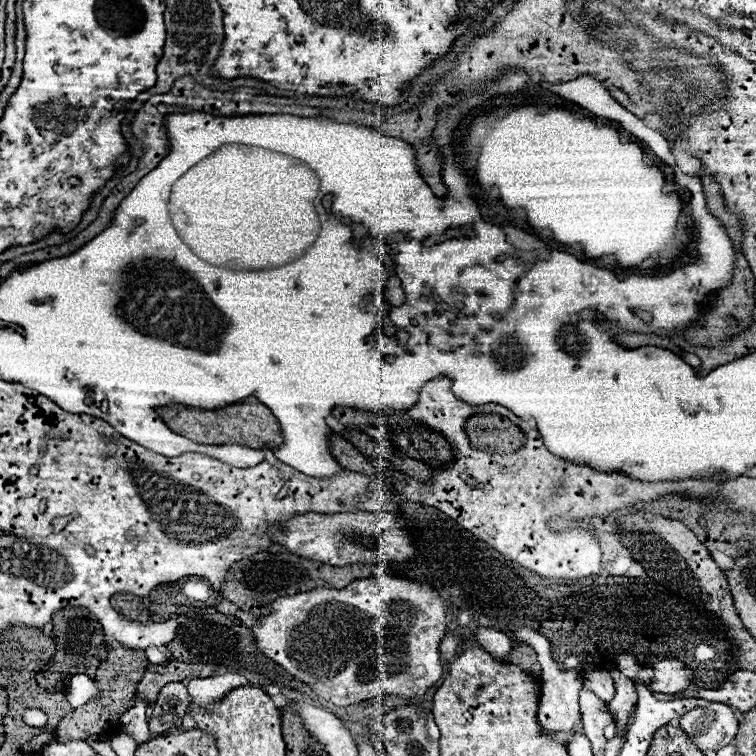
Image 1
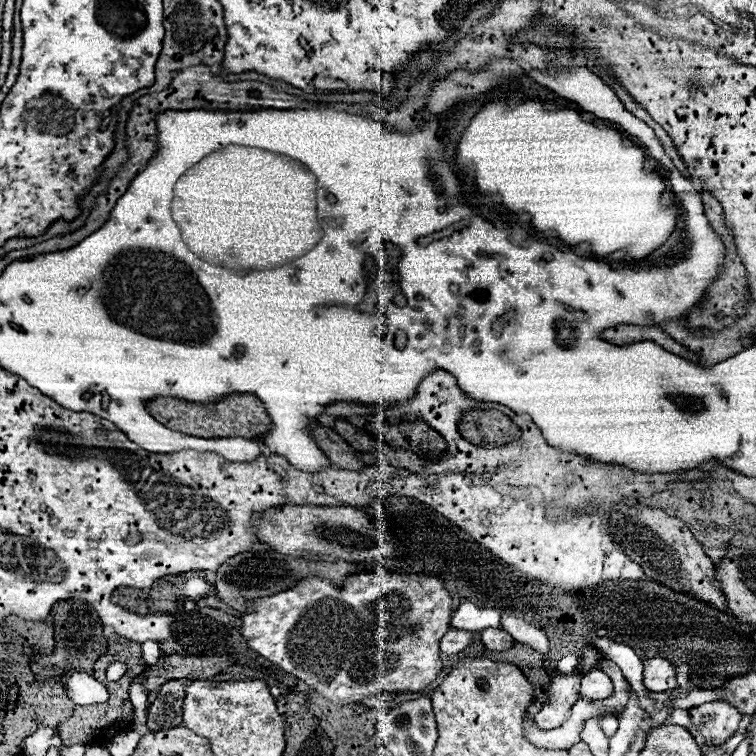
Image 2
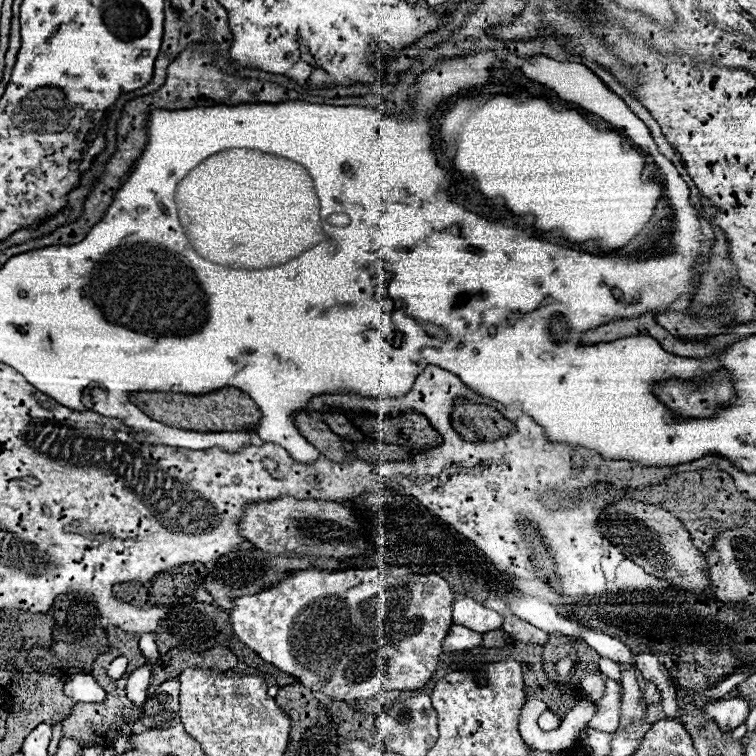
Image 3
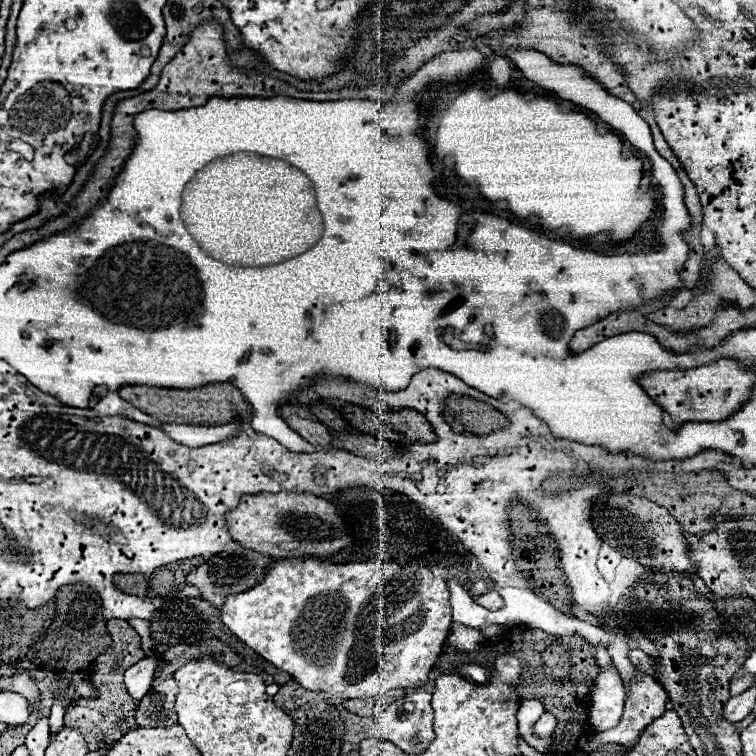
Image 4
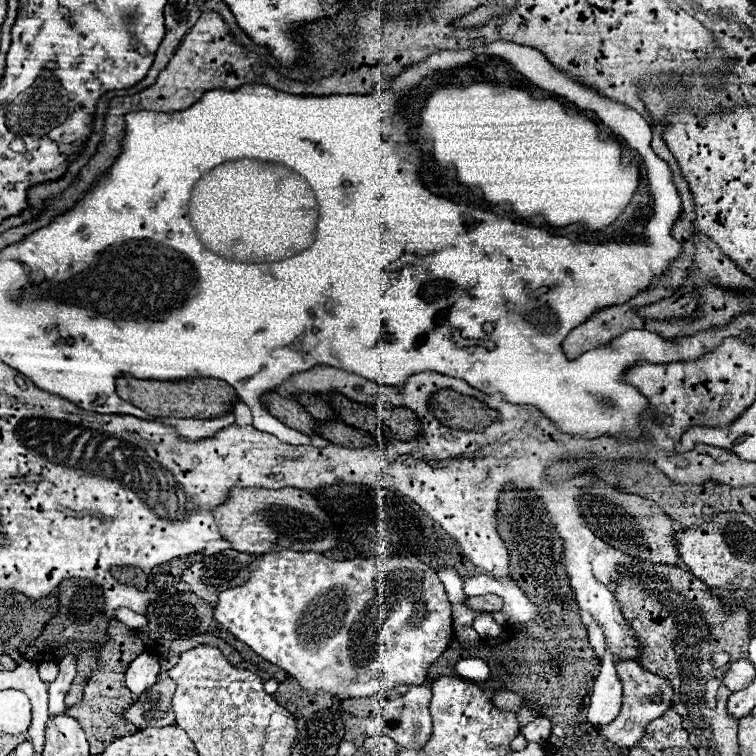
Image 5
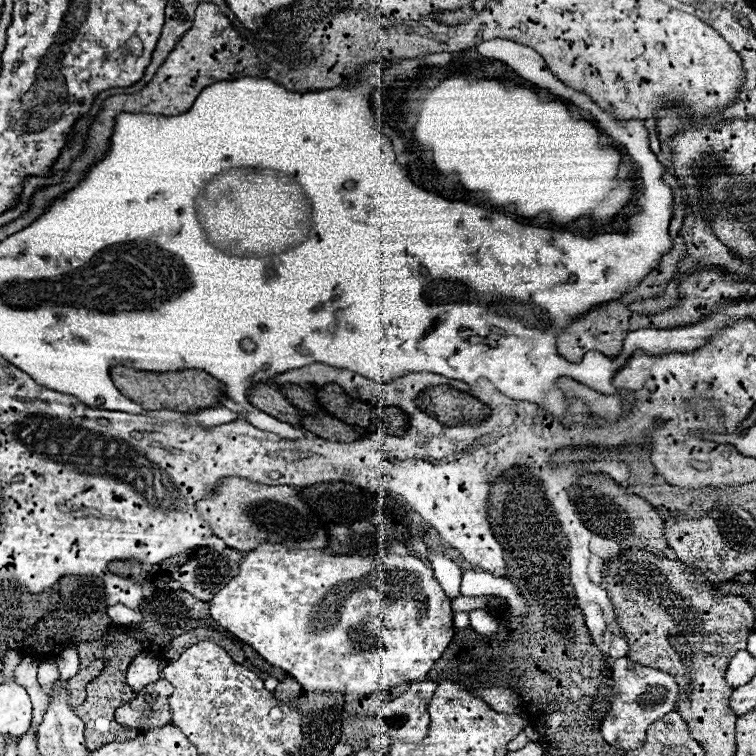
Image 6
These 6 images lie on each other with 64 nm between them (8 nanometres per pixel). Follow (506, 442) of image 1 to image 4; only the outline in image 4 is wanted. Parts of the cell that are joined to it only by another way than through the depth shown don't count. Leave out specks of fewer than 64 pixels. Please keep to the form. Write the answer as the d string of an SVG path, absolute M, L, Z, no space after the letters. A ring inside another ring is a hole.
M454 394L448 398L444 418L454 432L476 434L476 436L486 436L492 430L508 426L508 418L502 416L492 406Z

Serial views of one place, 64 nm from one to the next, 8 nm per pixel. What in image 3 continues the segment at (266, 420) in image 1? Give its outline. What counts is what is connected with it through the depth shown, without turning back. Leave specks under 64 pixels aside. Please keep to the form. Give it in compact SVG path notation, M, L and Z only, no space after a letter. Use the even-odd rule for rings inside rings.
M222 388L204 396L188 396L188 394L134 394L130 400L146 412L150 418L164 422L166 426L194 432L220 432L220 430L256 430L262 418L258 404L238 388Z

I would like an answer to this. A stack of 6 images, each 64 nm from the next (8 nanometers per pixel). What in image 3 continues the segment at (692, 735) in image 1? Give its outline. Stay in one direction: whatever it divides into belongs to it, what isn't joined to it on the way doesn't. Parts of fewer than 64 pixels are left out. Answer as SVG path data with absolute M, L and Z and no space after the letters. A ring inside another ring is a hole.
M740 698L716 700L716 702L710 702L710 706L704 706L704 710L706 710L706 716L714 720L722 732L732 732L736 726L744 724L748 716L748 702Z

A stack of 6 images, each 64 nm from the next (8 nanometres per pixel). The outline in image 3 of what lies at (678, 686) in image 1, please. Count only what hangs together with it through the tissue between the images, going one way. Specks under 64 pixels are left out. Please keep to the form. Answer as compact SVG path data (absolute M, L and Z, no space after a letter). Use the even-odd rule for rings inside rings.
M638 654L636 656L636 668L642 672L644 680L658 686L658 690L664 690L664 688L674 684L670 678L670 670L654 654Z

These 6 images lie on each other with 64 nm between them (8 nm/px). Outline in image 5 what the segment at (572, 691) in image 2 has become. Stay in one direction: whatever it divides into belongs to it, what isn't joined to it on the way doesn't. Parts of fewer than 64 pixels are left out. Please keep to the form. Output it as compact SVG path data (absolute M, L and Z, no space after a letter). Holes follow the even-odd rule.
M544 716L536 718L532 724L528 724L524 730L520 730L528 742L543 744L550 736L552 729L551 721Z

